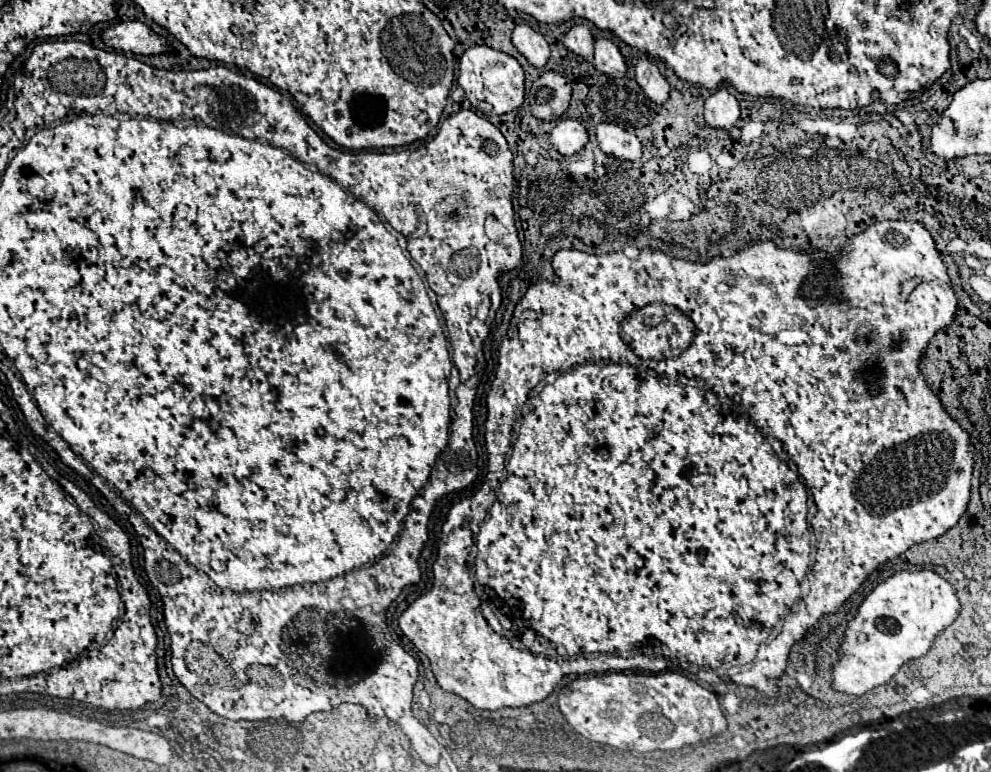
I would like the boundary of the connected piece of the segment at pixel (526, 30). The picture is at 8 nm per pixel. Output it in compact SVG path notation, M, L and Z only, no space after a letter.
M517 25L511 35L517 51L535 67L543 67L549 59L549 43L545 37L529 25Z

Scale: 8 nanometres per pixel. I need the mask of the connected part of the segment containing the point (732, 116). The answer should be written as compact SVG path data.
M719 87L707 101L705 101L705 121L711 127L731 129L739 119L739 101L727 87Z

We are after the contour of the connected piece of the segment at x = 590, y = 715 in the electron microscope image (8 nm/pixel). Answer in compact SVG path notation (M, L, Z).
M675 671L579 675L561 689L559 709L579 735L625 751L681 749L727 729L717 697Z

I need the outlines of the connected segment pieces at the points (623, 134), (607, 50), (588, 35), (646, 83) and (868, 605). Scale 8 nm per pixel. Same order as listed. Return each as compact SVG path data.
M599 123L595 133L603 153L617 159L629 159L629 161L641 157L641 143L633 131L619 127L615 123Z
M597 39L595 41L595 61L593 65L601 71L607 73L609 77L623 77L627 63L619 51L619 47L611 39Z
M583 23L573 25L567 31L567 35L563 39L563 45L569 51L581 55L585 61L593 61L593 33L587 25L583 25Z
M641 57L635 65L635 79L641 85L641 89L655 101L665 103L669 97L669 83L665 75L659 71L657 63L649 57Z
M931 569L897 571L879 583L859 605L843 633L839 659L831 667L831 689L863 695L885 685L911 659L925 657L937 635L961 613L955 587Z

